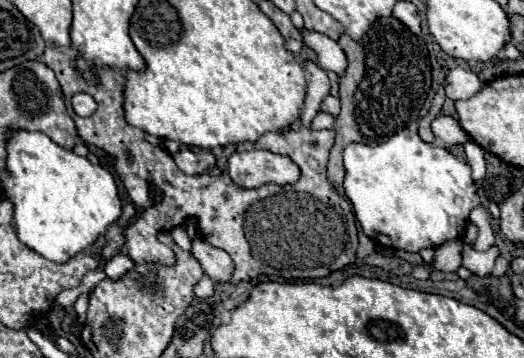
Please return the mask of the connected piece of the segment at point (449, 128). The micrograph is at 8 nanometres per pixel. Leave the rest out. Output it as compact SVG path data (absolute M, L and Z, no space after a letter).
M438 116L434 122L432 122L432 132L436 138L440 138L442 142L446 144L464 144L468 142L468 136L466 132L460 128L460 124L450 118L450 116Z

